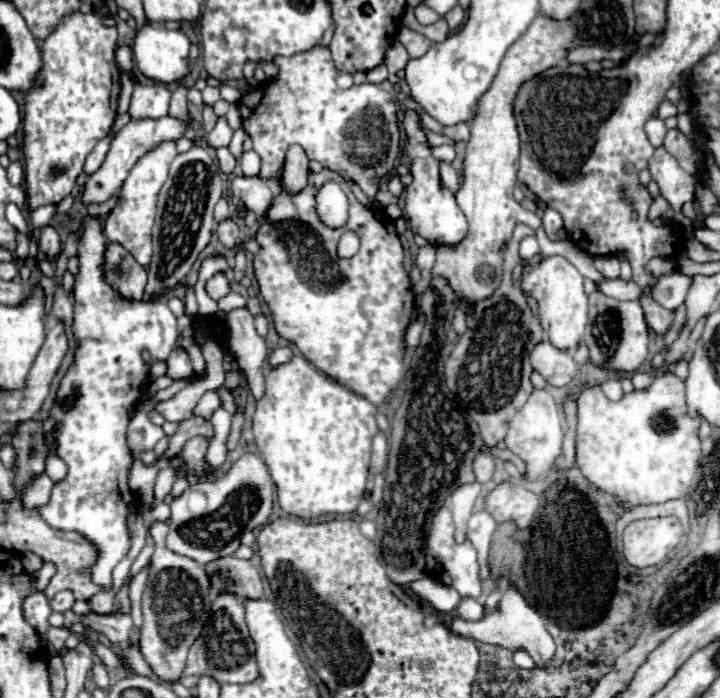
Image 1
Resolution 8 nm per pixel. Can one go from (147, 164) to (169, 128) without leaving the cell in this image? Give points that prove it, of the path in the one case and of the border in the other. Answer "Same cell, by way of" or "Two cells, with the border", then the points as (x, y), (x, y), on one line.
Two cells, with the border (119, 194), (126, 177), (128, 177), (132, 167), (134, 167), (142, 155), (148, 154), (148, 151), (159, 146), (160, 143), (176, 142)

